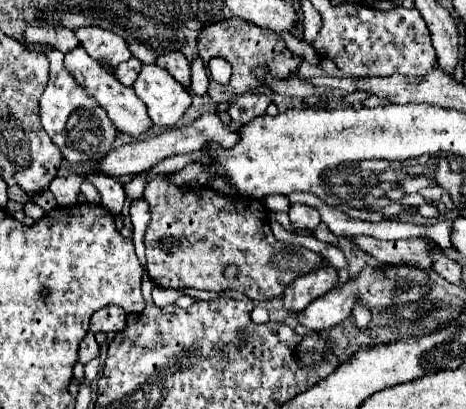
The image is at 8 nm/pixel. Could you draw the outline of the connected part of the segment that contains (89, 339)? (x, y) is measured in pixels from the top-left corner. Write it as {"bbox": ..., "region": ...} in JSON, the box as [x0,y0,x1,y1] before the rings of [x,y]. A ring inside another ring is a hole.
{"bbox":[79,332,99,364],"region":[[[89,332],[89,334],[83,338],[83,342],[81,342],[79,362],[81,362],[81,364],[87,364],[89,360],[93,360],[93,358],[97,358],[97,356],[99,356],[99,344],[95,342],[93,332]]]}

